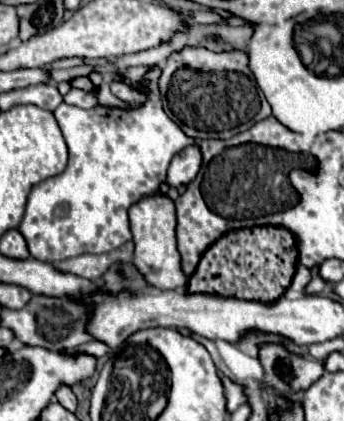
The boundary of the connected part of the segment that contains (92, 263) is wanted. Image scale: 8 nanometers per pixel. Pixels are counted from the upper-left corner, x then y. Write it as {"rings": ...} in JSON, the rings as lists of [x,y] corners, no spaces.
{"rings":[[[123,245],[117,251],[103,253],[103,255],[79,255],[79,257],[71,257],[71,259],[55,263],[55,269],[59,269],[61,273],[71,273],[71,275],[83,277],[83,279],[97,279],[115,261],[131,261],[131,245],[129,247]]]}

